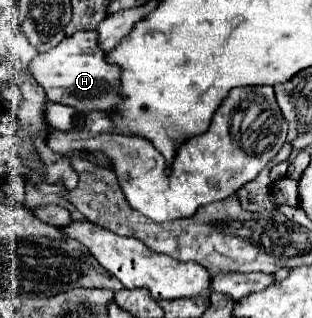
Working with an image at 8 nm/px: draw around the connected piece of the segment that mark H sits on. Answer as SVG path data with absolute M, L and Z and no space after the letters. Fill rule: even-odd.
M78 31L50 49L48 55L36 55L30 61L30 73L46 89L50 101L74 107L80 113L112 109L122 103L120 69L106 61L106 53L98 45L98 31Z

